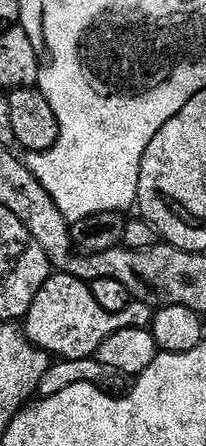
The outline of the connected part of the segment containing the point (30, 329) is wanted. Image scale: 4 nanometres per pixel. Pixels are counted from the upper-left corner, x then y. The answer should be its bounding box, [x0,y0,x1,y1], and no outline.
[24,271,155,361]

